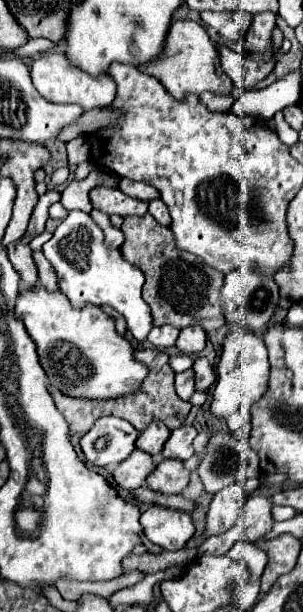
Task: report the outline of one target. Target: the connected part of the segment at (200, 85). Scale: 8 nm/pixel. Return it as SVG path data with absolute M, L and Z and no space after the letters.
M188 19L172 21L172 29L168 29L168 39L164 43L164 55L148 63L148 67L138 67L138 69L140 71L144 69L144 73L158 77L174 99L182 99L186 93L200 95L204 91L212 91L218 95L232 93L232 79L228 79L228 75L222 71L214 43L210 41L202 25Z

